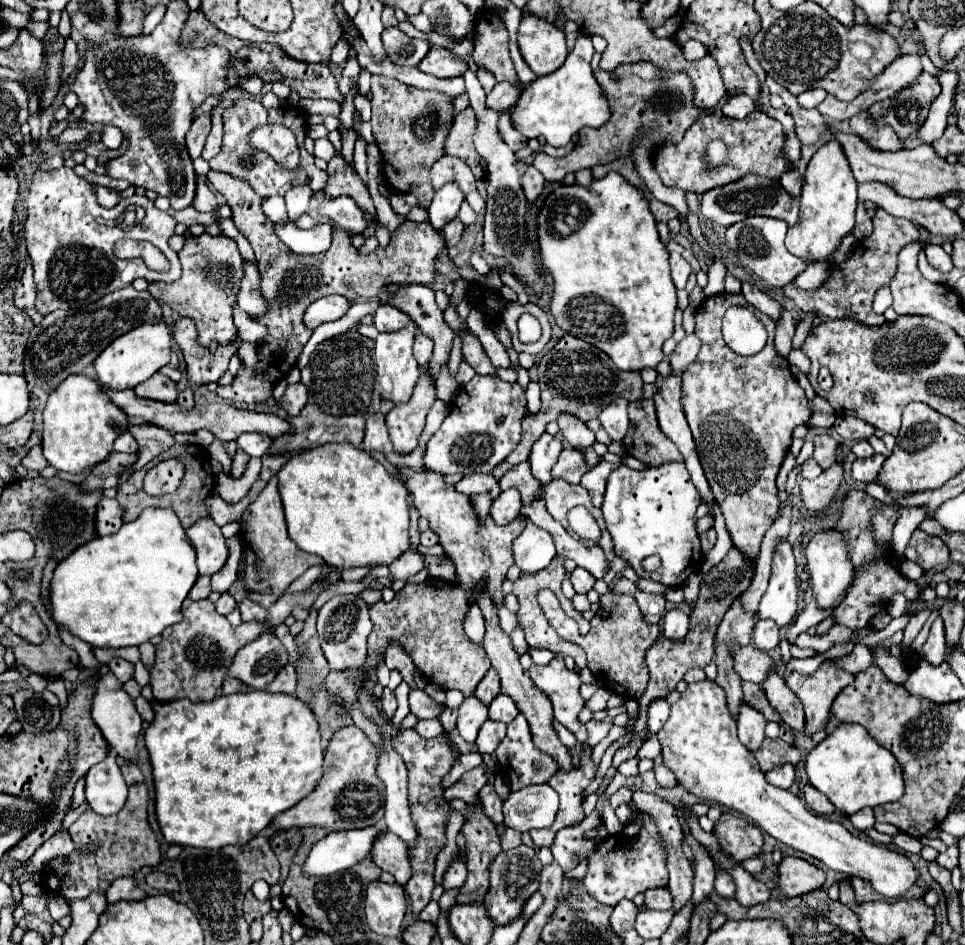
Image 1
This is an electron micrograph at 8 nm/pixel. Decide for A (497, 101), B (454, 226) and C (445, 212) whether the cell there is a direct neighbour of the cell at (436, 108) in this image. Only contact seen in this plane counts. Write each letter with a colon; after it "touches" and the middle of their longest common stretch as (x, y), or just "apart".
A: apart
B: apart
C: touches (432, 198)

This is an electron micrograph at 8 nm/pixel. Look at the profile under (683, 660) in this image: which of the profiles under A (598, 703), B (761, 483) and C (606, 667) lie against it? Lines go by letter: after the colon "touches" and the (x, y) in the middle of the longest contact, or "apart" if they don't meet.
A: apart
B: touches (744, 553)
C: touches (648, 668)

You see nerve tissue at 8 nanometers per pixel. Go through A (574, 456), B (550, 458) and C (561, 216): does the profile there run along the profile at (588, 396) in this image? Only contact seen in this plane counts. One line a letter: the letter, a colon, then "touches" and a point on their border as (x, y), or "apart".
A: apart
B: touches (534, 443)
C: touches (603, 352)

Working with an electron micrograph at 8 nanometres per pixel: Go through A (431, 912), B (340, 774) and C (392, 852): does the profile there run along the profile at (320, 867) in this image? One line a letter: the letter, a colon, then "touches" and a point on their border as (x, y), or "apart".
A: apart
B: touches (356, 828)
C: touches (375, 842)

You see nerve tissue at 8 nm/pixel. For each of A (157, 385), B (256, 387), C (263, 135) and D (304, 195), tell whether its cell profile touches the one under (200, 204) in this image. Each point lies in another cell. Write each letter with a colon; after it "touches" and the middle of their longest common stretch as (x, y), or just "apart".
A: apart
B: touches (211, 185)
C: apart
D: apart

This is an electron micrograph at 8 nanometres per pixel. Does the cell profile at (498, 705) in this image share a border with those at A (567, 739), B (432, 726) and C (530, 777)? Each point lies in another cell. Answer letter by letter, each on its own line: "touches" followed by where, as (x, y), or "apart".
A: apart
B: apart
C: touches (513, 718)

